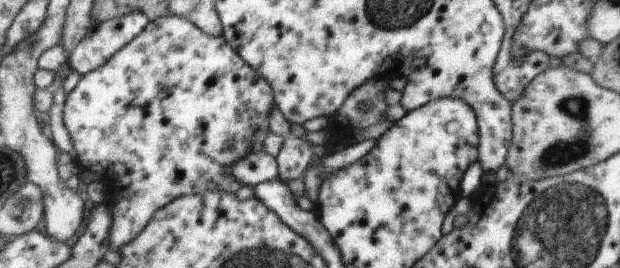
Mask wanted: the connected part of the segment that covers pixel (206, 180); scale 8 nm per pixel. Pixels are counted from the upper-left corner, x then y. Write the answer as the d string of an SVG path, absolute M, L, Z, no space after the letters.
M167 16L151 21L149 27L137 36L128 46L125 46L119 54L115 54L105 66L89 72L82 76L81 81L68 95L68 102L65 108L66 126L71 132L73 143L77 148L79 158L77 162L82 169L99 171L100 180L106 185L106 199L113 204L113 230L111 230L112 249L121 251L127 244L131 244L147 226L156 218L165 206L169 206L183 196L189 194L203 194L209 190L229 190L237 192L241 190L241 184L235 176L231 176L233 166L247 158L253 152L265 151L265 140L271 137L271 114L275 110L276 91L272 84L247 63L239 51L235 50L226 37L213 36L203 31L196 23L191 22L185 16Z

